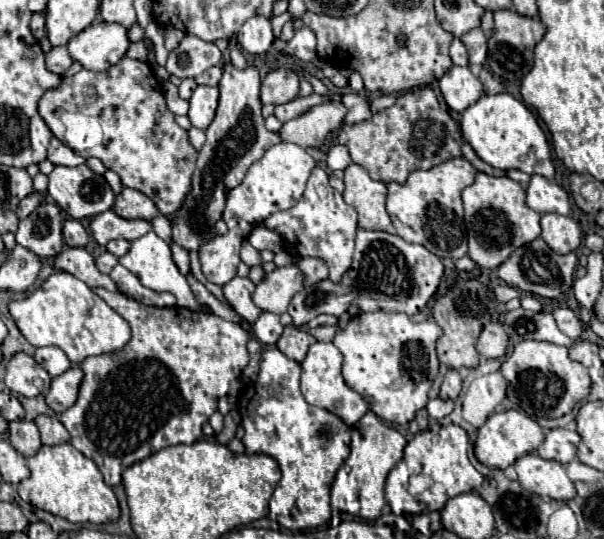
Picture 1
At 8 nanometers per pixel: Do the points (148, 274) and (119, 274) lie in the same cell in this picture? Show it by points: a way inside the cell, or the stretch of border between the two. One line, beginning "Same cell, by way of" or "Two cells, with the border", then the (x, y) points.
Two cells, with the border (119, 262), (138, 277), (144, 287), (157, 292), (173, 293), (177, 299), (177, 306)

